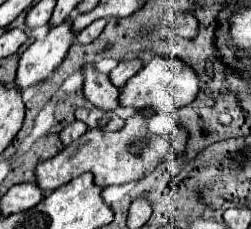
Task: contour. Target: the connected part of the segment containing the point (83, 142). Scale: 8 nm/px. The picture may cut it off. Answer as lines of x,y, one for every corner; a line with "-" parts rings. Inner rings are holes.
133,114
131,118
127,118
125,126
117,132
101,132
101,130
87,130
85,136
77,138
77,142
65,146
55,158
39,162
35,168
35,182
37,186
41,186
43,192
51,192
59,186
63,186
65,182
73,180
75,176
83,174
83,172
91,172
93,174
93,182
99,188
107,188
107,186
115,186
115,184
127,184
127,182
135,182
139,180
149,168
155,168
157,164
161,164
167,156
167,152
175,152
177,156
181,156
185,152
185,134
179,136
171,136
171,134
151,134
145,126
145,120
151,114
-
137,138
145,138
145,142
149,142
149,146
145,146
145,150
141,152
141,156
133,156
129,146
133,146
133,142
137,142

